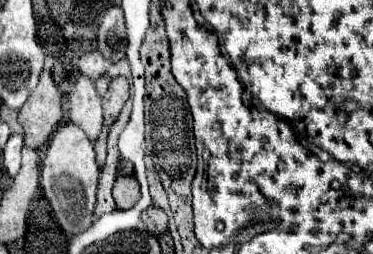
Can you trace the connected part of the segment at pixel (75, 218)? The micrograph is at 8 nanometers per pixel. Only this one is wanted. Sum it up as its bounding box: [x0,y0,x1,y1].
[41,124,99,238]

